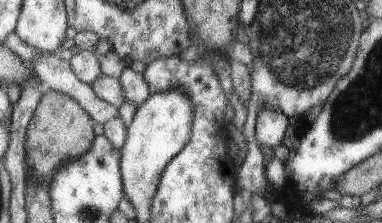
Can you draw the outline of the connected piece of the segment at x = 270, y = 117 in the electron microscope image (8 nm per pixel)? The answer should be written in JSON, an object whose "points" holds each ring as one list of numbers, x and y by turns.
{"points":[[261,109,255,117,255,130,253,138,256,146,274,149,281,144,285,131,288,128,288,120,273,109]]}

